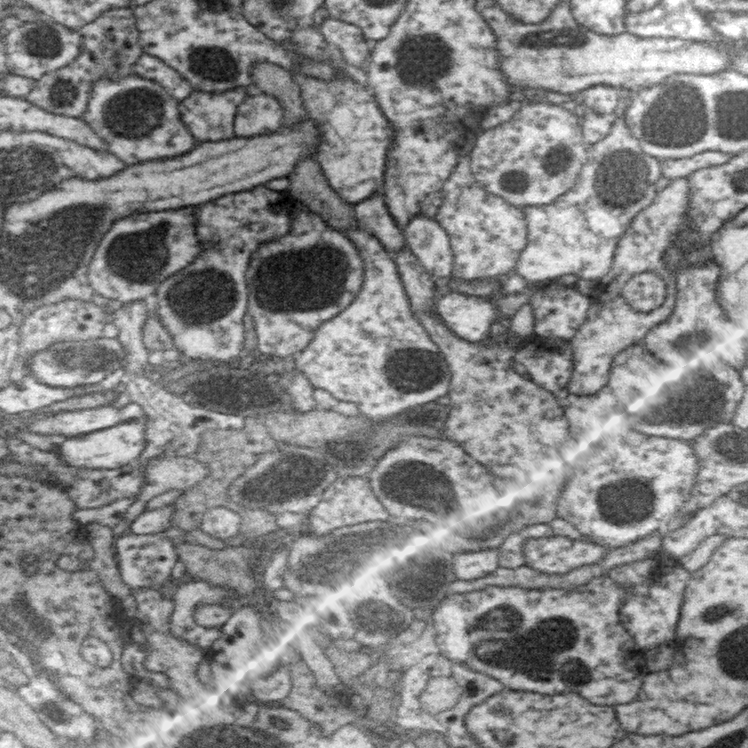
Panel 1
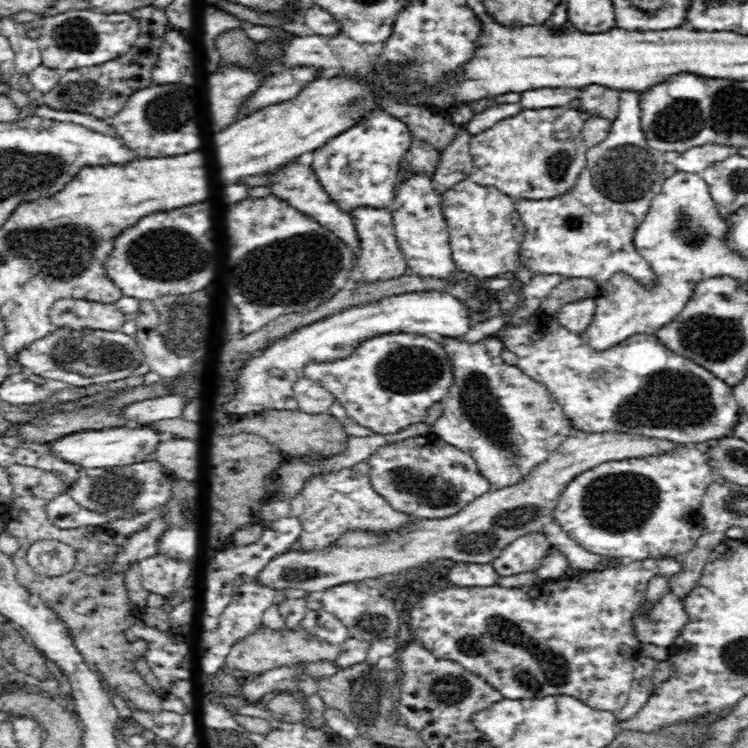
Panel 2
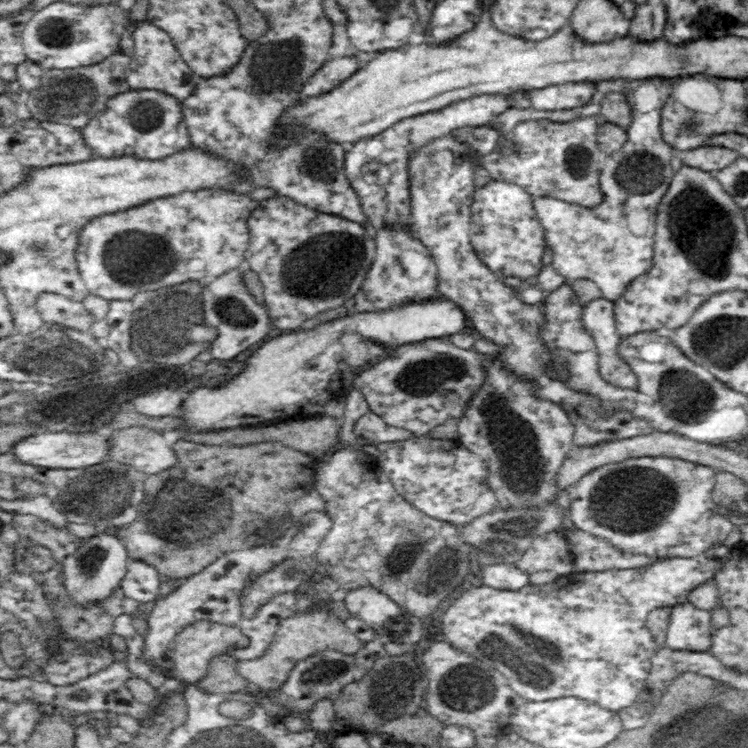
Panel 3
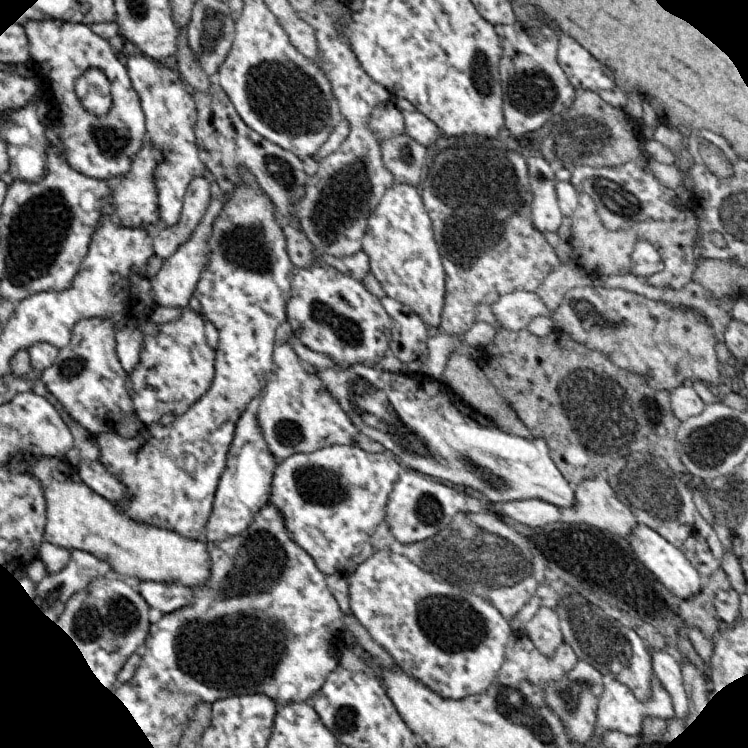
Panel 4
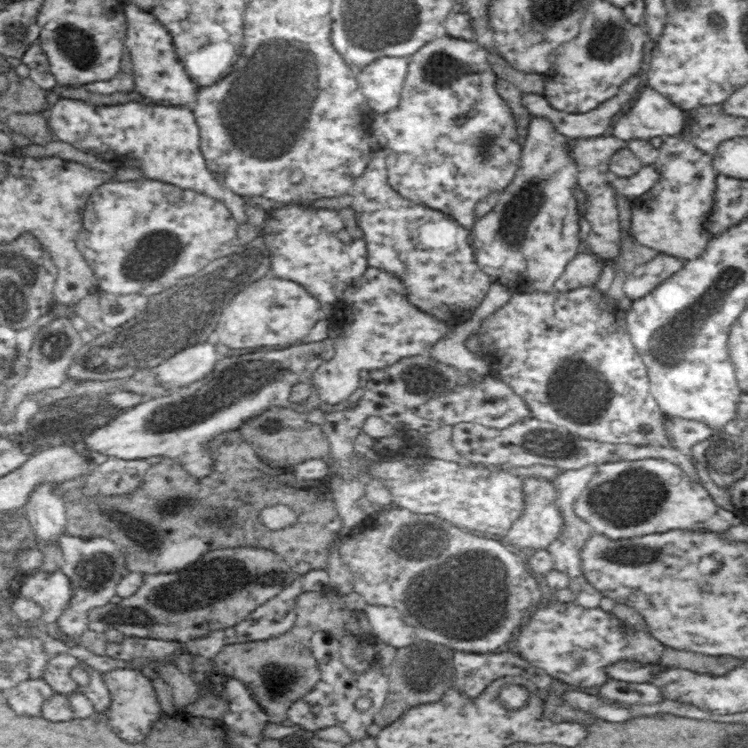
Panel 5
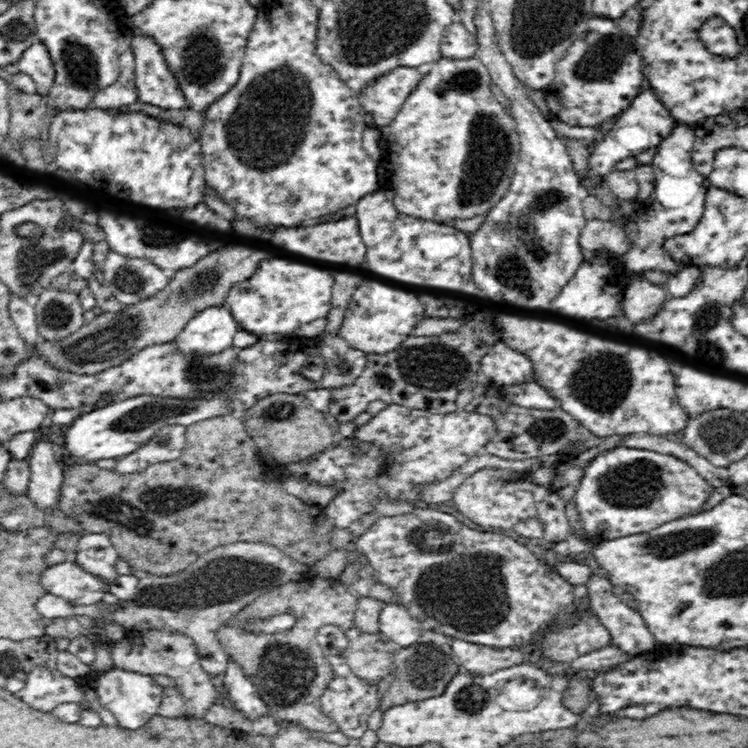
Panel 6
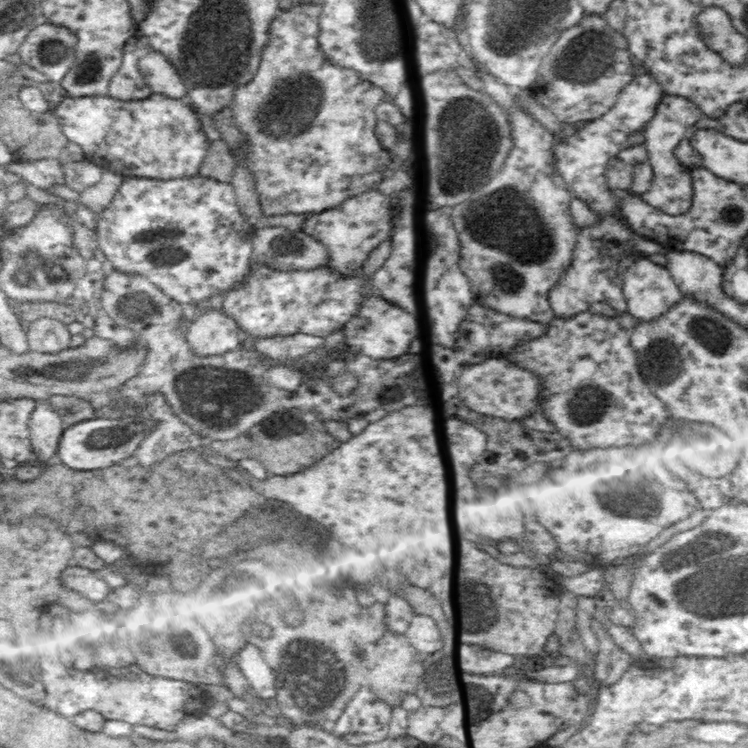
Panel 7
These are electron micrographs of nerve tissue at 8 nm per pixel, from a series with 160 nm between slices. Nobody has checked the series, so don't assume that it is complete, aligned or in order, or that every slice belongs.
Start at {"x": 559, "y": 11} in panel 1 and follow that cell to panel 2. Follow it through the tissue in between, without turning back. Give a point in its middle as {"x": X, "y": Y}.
{"x": 552, "y": 56}

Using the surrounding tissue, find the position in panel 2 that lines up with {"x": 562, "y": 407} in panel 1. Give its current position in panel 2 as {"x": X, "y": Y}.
{"x": 561, "y": 402}

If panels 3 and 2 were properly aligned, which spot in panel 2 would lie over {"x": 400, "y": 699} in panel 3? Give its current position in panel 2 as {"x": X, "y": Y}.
{"x": 385, "y": 699}

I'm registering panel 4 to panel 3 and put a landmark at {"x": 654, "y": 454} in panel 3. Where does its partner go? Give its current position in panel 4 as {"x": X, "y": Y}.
{"x": 240, "y": 116}

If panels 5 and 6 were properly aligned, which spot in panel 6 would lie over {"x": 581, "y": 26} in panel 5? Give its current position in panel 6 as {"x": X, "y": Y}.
{"x": 578, "y": 35}

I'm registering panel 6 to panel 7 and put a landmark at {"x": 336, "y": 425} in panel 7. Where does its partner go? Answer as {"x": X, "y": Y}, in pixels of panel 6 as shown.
{"x": 338, "y": 410}

